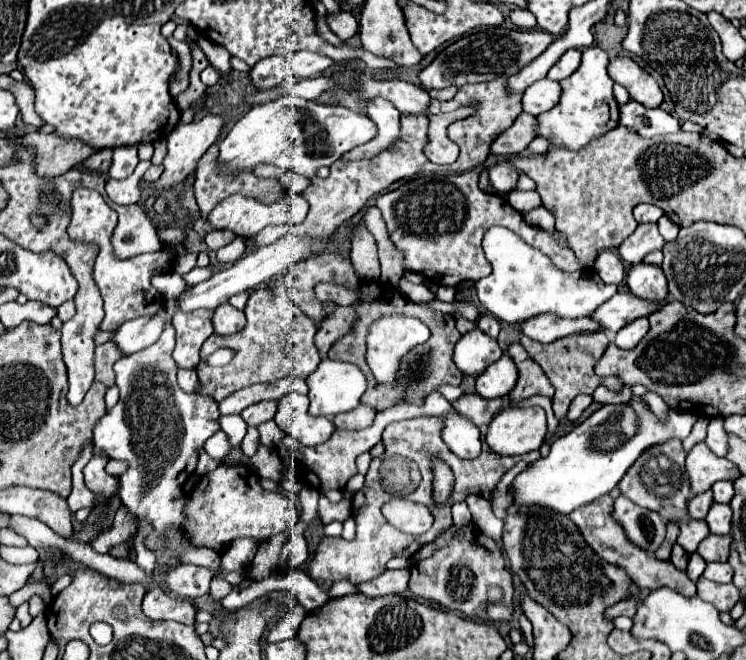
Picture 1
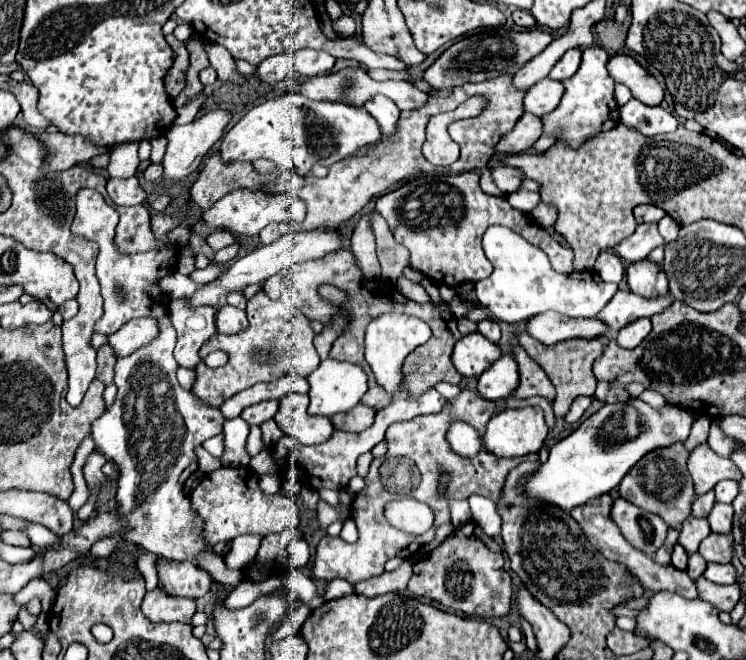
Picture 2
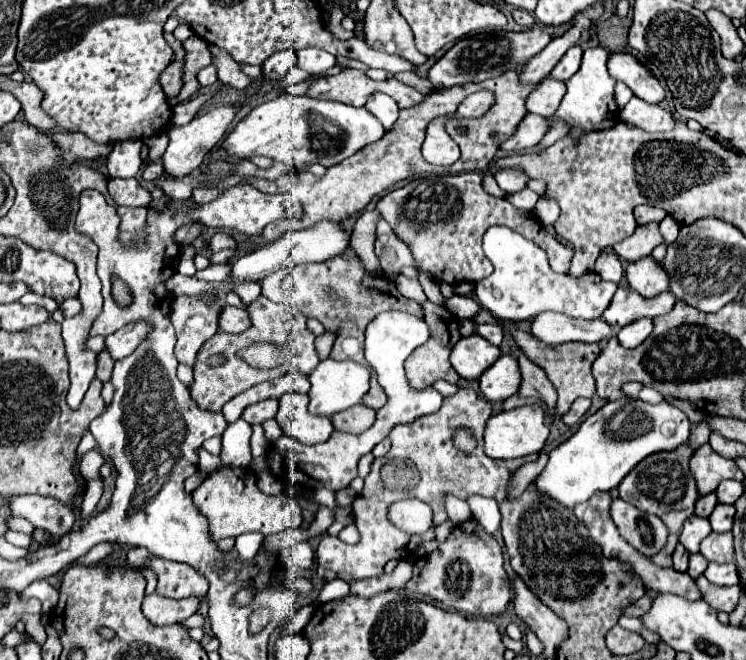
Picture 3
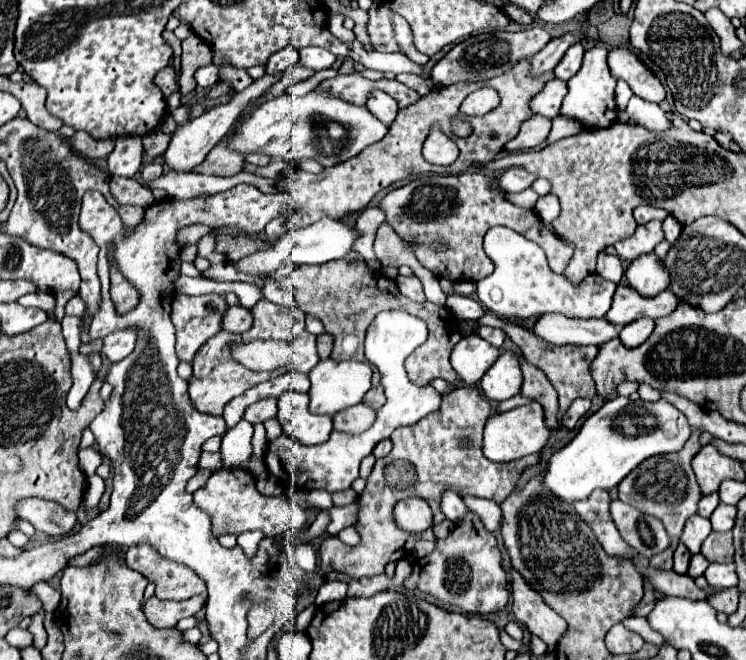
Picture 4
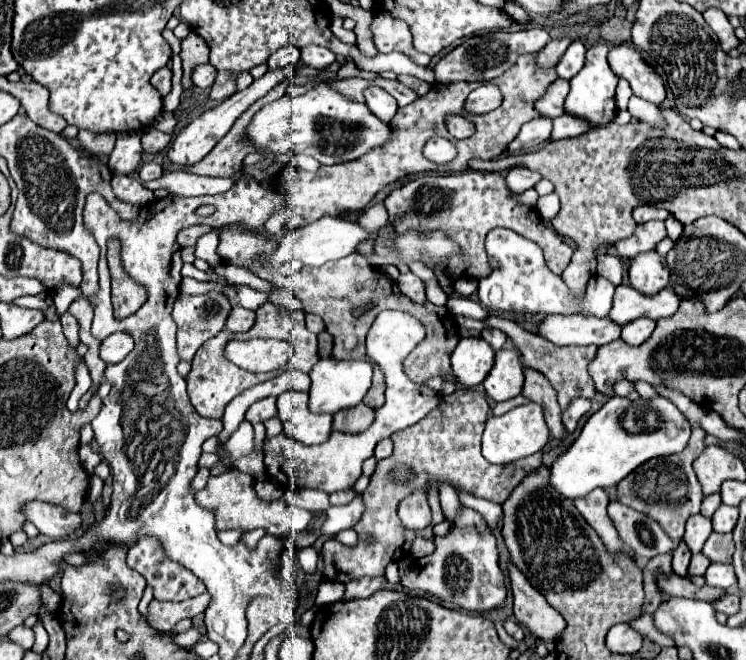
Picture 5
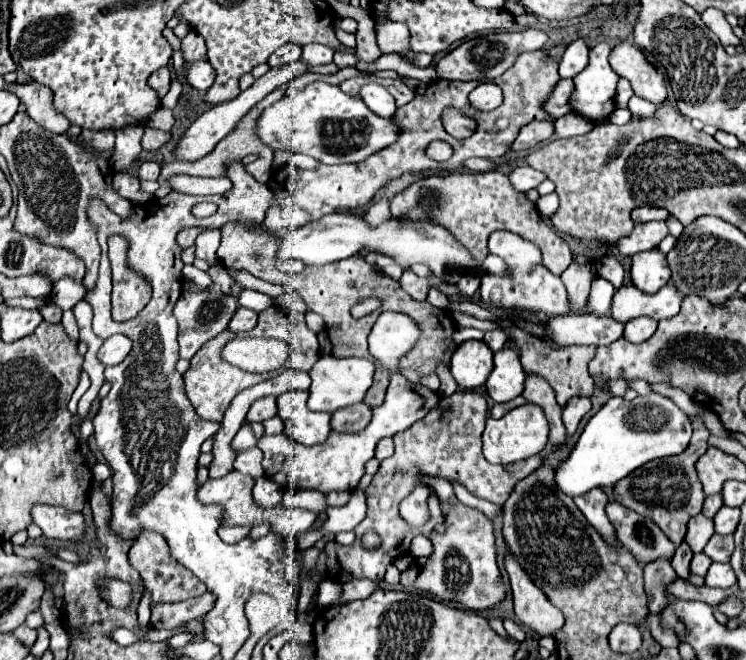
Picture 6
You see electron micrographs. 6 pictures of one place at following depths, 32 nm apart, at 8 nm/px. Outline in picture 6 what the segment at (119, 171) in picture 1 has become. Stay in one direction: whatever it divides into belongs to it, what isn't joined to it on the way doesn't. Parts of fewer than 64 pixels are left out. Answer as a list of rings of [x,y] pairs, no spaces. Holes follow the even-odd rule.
[[[144,124],[126,126],[126,128],[116,130],[116,146],[114,146],[114,154],[110,162],[118,172],[126,170],[134,160],[138,160],[142,134],[144,134]]]

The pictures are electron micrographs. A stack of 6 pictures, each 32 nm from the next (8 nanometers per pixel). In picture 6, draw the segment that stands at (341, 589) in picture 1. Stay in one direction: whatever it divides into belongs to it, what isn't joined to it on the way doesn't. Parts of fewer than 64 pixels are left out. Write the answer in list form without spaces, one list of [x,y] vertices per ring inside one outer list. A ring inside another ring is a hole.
[[[324,580],[318,588],[318,604],[332,604],[340,598],[340,584],[334,580]]]

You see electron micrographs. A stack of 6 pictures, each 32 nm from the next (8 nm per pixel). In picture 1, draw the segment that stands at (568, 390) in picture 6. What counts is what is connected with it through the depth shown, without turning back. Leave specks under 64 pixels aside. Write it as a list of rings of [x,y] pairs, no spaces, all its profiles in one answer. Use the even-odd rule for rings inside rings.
[[[600,332],[600,336],[570,336],[570,338],[556,340],[552,344],[538,344],[522,334],[520,344],[526,348],[530,358],[544,368],[548,380],[556,388],[556,394],[554,394],[556,418],[566,418],[570,402],[578,394],[592,394],[600,384],[600,378],[594,374],[594,364],[604,354],[604,348],[608,346],[608,338],[604,332]]]

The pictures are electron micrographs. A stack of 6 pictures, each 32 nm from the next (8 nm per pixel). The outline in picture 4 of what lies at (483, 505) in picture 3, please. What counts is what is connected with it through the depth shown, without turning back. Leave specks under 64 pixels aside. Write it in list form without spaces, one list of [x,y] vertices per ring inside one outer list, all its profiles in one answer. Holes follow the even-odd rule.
[[[464,496],[462,498],[464,504],[476,512],[480,516],[480,520],[484,522],[484,526],[490,528],[490,532],[494,532],[500,526],[500,506],[494,500],[486,500],[486,498],[474,498],[474,496]]]

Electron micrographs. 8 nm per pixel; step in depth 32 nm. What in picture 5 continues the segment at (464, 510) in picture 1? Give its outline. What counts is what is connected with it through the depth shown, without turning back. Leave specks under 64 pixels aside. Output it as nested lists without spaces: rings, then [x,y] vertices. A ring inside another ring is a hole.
[[[442,486],[440,488],[440,504],[442,504],[442,510],[444,510],[444,516],[446,518],[454,518],[460,510],[460,500],[456,496],[456,490],[450,488],[450,486]]]

